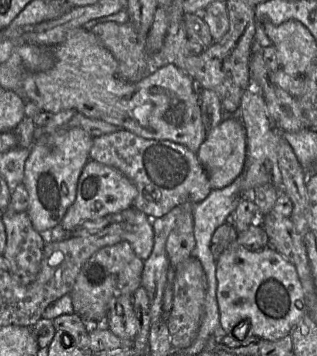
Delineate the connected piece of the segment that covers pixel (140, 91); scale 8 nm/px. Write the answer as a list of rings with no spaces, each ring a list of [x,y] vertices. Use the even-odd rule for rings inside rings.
[[[84,27],[72,32],[53,50],[53,67],[28,74],[24,79],[26,100],[52,113],[75,109],[87,117],[104,120],[142,138],[169,140],[198,153],[207,132],[201,118],[198,87],[187,73],[174,64],[167,64],[137,82],[125,80],[120,77],[117,61],[111,52],[90,29]]]

